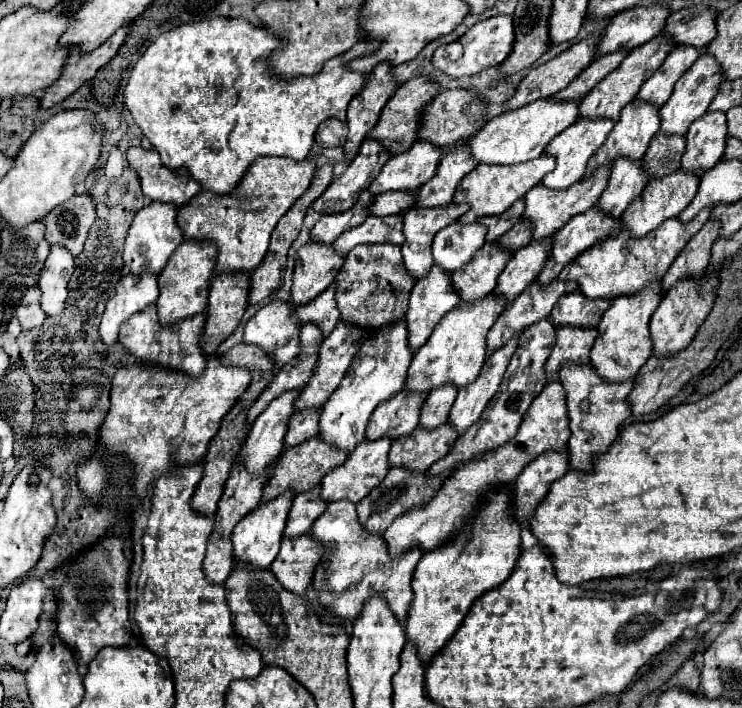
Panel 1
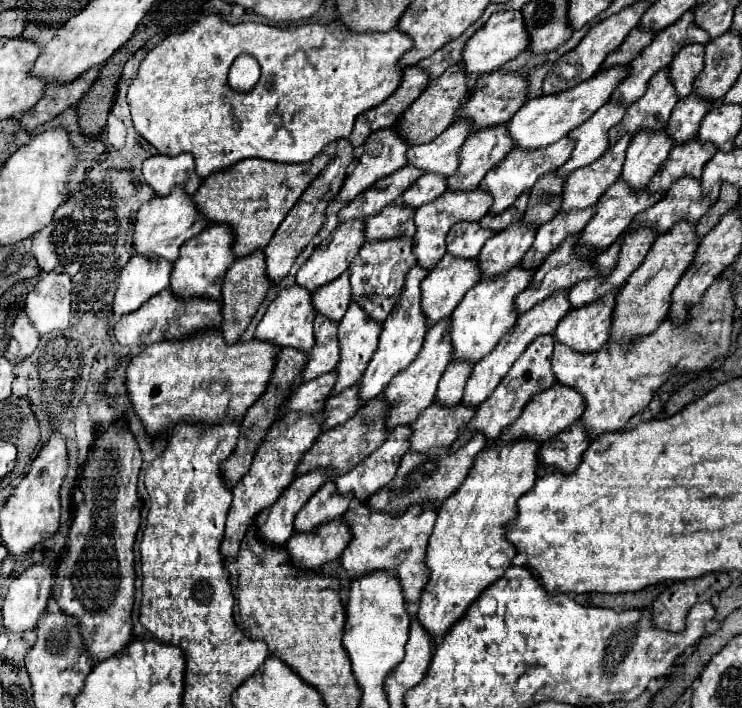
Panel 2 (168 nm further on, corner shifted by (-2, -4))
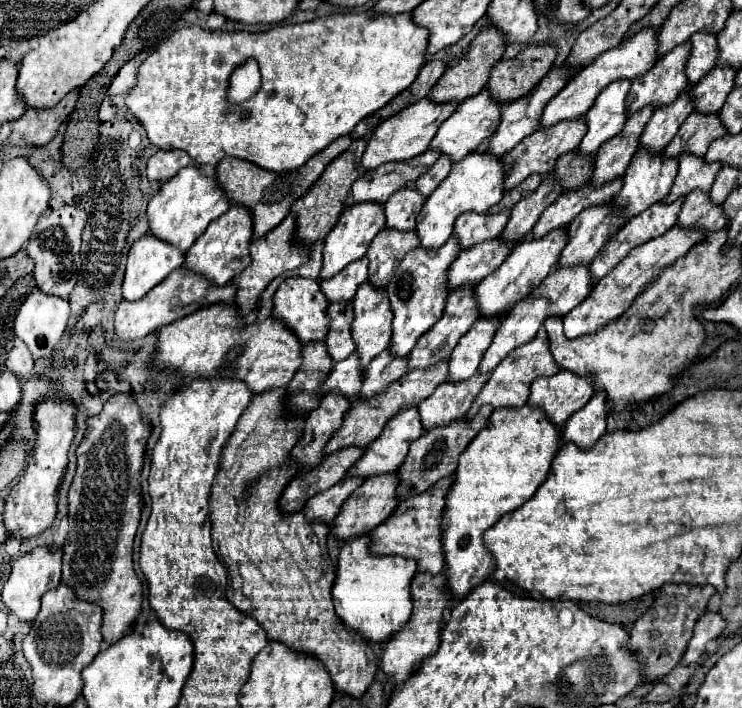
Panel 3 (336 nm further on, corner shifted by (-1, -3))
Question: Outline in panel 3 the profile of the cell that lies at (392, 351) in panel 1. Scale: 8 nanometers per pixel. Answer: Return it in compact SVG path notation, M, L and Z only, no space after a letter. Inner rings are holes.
M451 236L441 248L437 250L411 250L399 264L393 280L387 286L387 294L391 300L393 310L393 336L389 342L389 352L393 358L405 358L413 350L417 338L425 334L443 314L447 290L443 282L447 280L447 268L459 254L457 240Z

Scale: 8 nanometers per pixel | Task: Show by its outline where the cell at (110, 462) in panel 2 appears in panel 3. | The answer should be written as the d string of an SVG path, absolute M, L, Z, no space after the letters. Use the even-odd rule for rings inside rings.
M115 394L105 404L101 414L87 420L87 434L77 448L77 472L69 488L69 536L63 546L63 584L69 586L83 602L93 602L103 608L103 642L115 644L129 630L141 612L143 588L133 568L133 538L141 516L141 468L151 426L141 418L139 406L131 396Z

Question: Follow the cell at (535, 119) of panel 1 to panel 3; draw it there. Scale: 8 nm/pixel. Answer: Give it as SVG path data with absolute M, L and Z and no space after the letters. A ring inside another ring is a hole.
M657 30L637 32L625 44L603 52L589 66L585 66L571 82L567 82L567 86L545 104L539 128L551 128L551 126L555 126L555 124L559 124L563 120L581 118L593 106L595 98L601 94L603 88L607 88L615 80L623 80L623 78L633 80L633 78L643 76L643 72L649 72L653 68L655 60L657 60Z

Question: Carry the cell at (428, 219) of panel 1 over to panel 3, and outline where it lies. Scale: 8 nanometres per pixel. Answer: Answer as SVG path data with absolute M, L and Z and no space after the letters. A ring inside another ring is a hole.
M473 152L467 154L461 162L453 164L453 170L449 176L435 188L435 192L425 200L423 210L419 212L417 218L417 236L419 236L419 246L425 250L435 250L443 246L451 232L453 232L453 222L457 216L465 212L477 212L485 214L491 206L495 206L503 198L503 178L505 178L505 168L499 162L499 158L491 158L483 152Z

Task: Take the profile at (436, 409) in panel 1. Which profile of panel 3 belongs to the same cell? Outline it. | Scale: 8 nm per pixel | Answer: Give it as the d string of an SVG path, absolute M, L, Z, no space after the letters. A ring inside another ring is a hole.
M477 320L471 330L459 340L451 358L449 358L449 378L447 382L463 382L477 372L477 366L491 344L495 330L499 328L497 320Z

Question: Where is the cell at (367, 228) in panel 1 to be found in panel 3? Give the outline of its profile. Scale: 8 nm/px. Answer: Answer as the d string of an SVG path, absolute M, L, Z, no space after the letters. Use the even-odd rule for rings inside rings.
M403 188L385 202L385 226L395 230L415 230L415 218L425 198L413 190Z

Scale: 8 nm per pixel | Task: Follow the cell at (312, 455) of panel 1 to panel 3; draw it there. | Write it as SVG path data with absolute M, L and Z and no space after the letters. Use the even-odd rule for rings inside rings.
M447 362L439 364L437 368L429 368L429 370L413 370L407 372L405 376L399 378L399 382L395 382L389 390L385 390L383 394L377 394L373 398L367 400L359 400L351 406L351 410L345 414L341 428L329 438L327 446L325 446L325 454L333 454L341 448L349 448L349 446L359 446L365 448L367 444L371 444L375 438L379 438L379 434L383 432L385 424L391 420L391 416L395 416L401 408L411 408L411 406L419 406L419 402L423 402L427 396L433 394L433 390L443 384L447 380Z

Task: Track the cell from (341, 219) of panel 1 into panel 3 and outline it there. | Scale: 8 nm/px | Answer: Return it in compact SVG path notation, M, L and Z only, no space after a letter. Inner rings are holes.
M427 150L407 162L391 162L389 166L393 168L385 168L383 164L375 170L369 170L365 176L355 180L353 202L387 202L397 190L405 188L409 182L415 182L421 174L425 174L425 170L429 170L437 158L439 152Z

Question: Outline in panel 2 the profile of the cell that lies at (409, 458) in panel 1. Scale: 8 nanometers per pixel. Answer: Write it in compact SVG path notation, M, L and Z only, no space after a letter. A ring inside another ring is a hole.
M432 403L412 423L410 449L424 453L432 447L452 445L456 437L464 431L472 415L474 409L464 403L458 403L456 407L442 407L438 403Z

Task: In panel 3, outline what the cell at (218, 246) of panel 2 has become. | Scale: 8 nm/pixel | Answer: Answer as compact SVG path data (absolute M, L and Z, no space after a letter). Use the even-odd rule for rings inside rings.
M231 206L225 214L221 214L217 220L213 220L207 230L193 242L193 246L185 252L183 270L197 272L205 276L207 280L215 282L217 286L227 284L235 274L243 270L243 266L249 264L249 242L253 234L253 222L251 214L243 206Z

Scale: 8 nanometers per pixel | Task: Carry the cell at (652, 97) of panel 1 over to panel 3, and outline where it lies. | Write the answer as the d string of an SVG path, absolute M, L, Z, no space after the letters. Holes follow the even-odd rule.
M695 34L691 38L691 56L685 66L685 74L689 78L689 84L697 84L709 70L715 68L717 58L717 40L713 34Z

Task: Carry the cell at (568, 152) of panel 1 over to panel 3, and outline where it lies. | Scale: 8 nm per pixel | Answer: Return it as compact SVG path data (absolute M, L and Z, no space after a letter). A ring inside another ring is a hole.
M631 80L611 82L585 114L587 134L581 140L579 154L595 154L599 146L617 136L625 126L625 96L631 88Z

